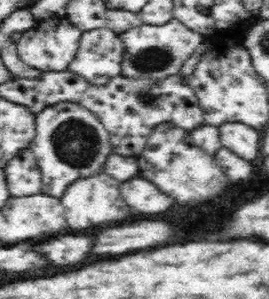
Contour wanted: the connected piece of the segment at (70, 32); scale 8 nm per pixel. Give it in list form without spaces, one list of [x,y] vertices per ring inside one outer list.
[[[53,16],[41,19],[17,38],[18,57],[37,70],[61,72],[70,67],[78,55],[83,31],[68,21],[67,16]]]

